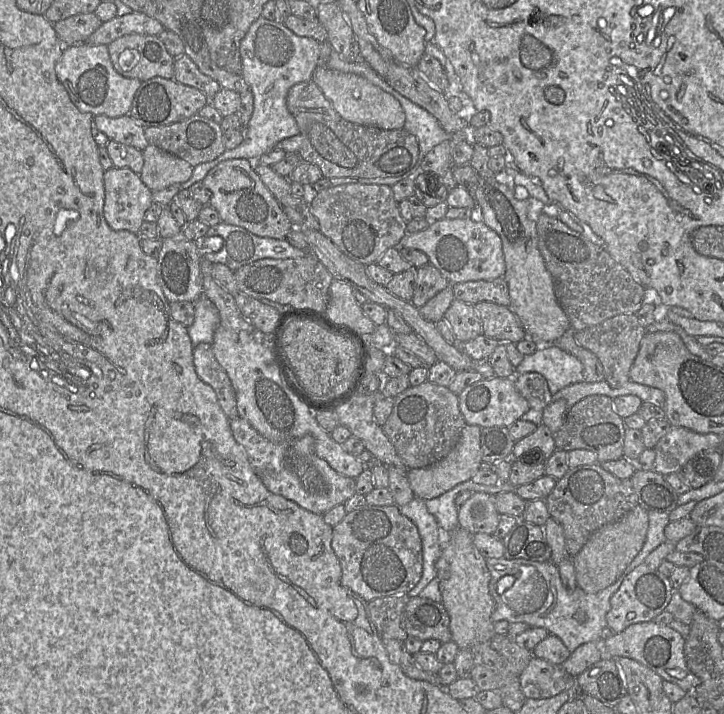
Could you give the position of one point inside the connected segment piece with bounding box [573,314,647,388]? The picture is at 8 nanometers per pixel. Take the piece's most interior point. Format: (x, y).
(616, 341)

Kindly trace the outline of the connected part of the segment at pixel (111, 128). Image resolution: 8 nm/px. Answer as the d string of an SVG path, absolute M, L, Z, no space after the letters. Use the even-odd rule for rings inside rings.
M105 115L93 117L95 131L103 133L110 140L132 146L143 151L148 145L144 127L138 125L128 115L111 118Z

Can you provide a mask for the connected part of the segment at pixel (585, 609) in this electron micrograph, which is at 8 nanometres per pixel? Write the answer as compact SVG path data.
M501 558L486 559L486 564L491 576L489 592L495 602L492 623L507 621L509 624L525 623L531 628L544 628L549 634L559 637L570 652L584 643L601 641L601 633L607 627L610 599L623 579L602 591L586 593L578 587L566 589L558 568L552 562Z

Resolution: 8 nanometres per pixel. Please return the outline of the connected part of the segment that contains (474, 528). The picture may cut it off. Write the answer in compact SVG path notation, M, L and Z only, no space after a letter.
M475 492L458 509L459 528L471 534L493 535L500 514L495 509L494 495Z

